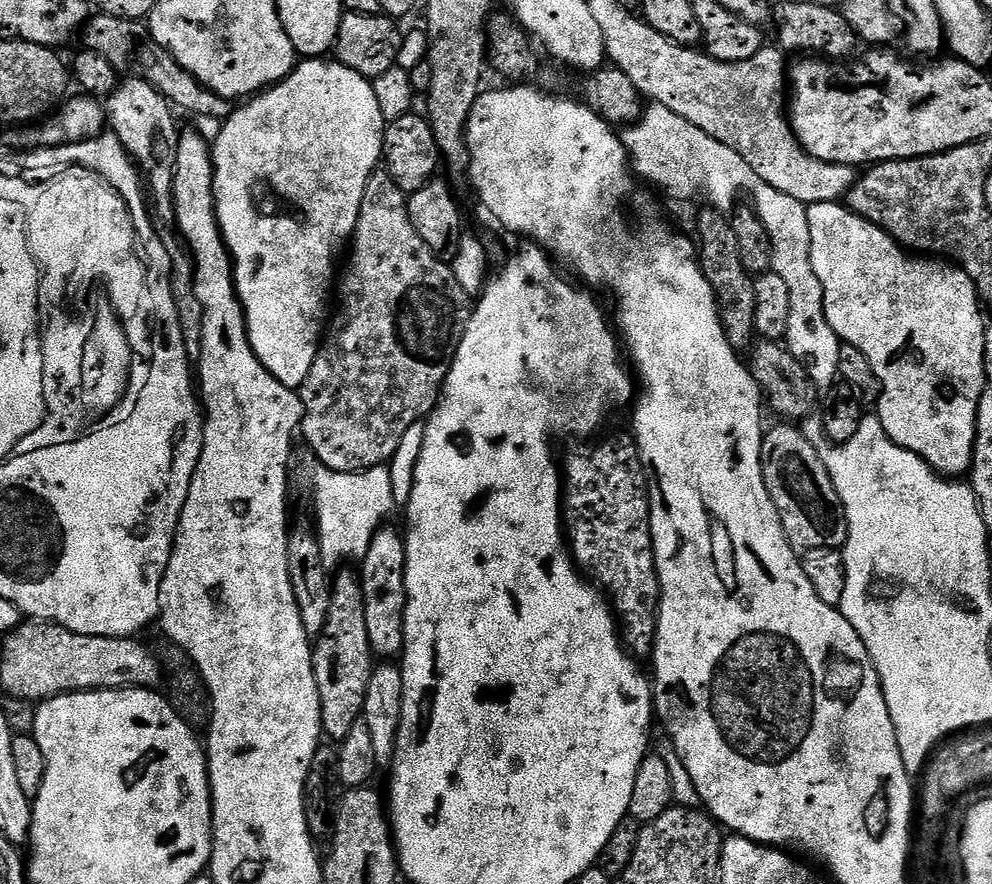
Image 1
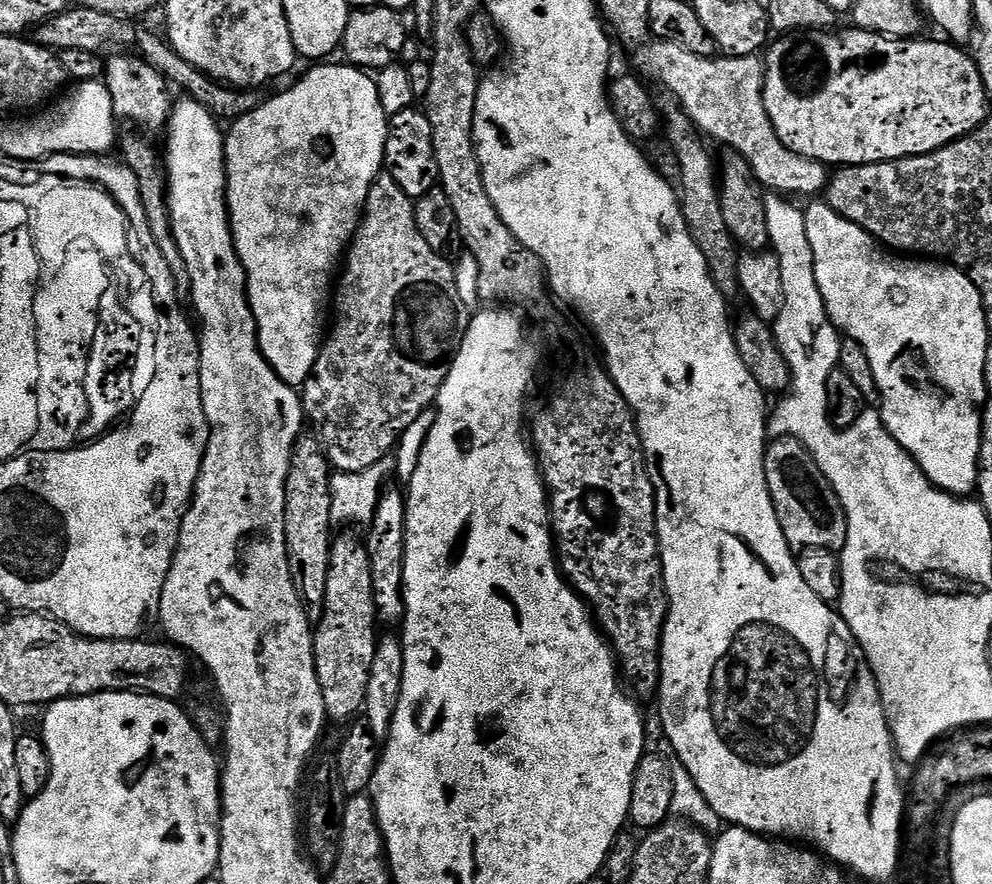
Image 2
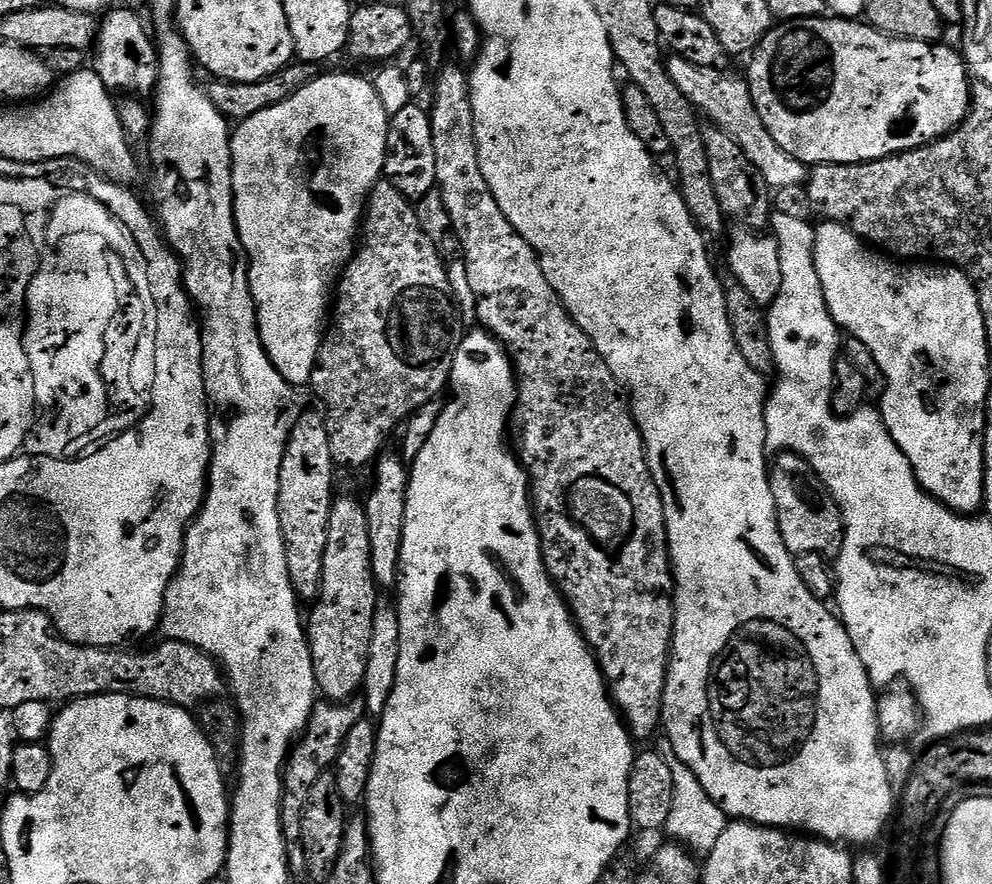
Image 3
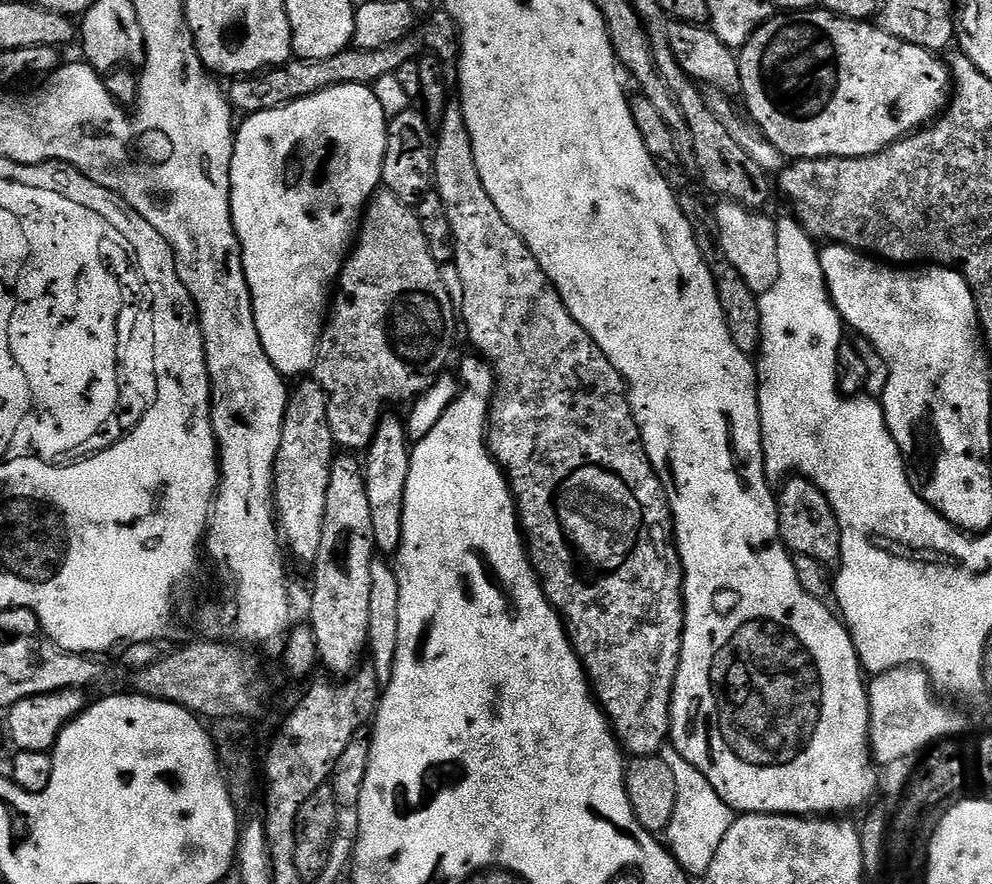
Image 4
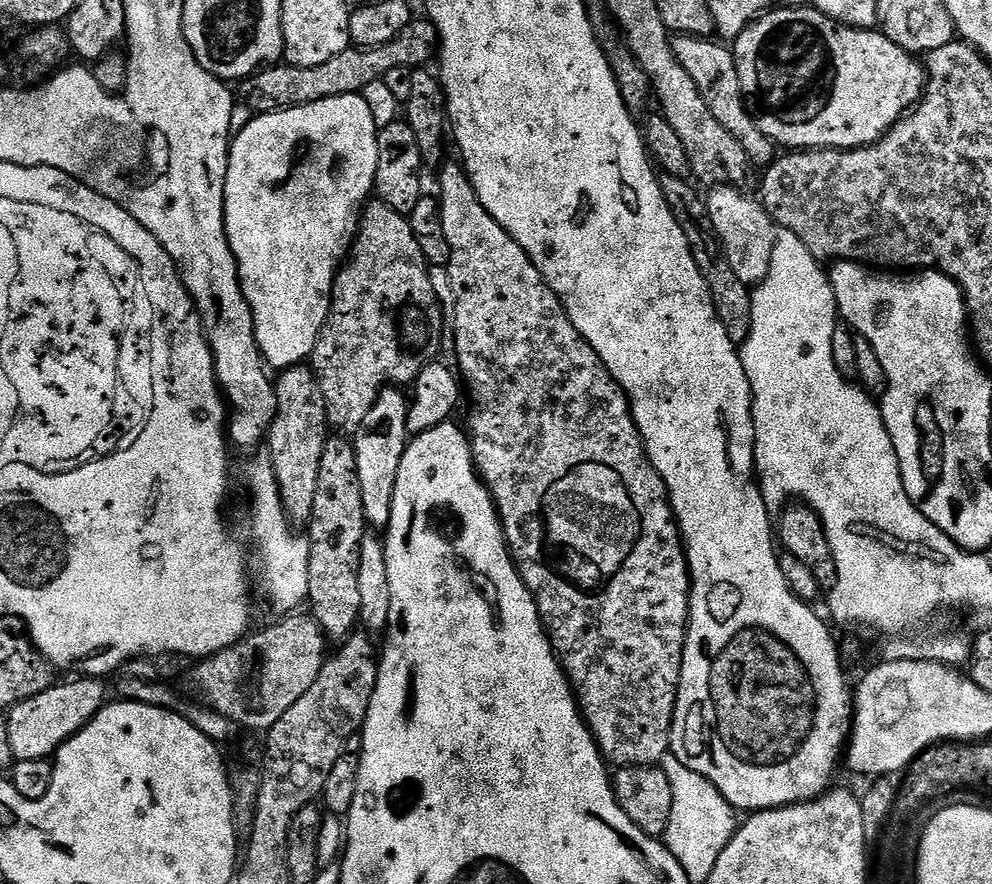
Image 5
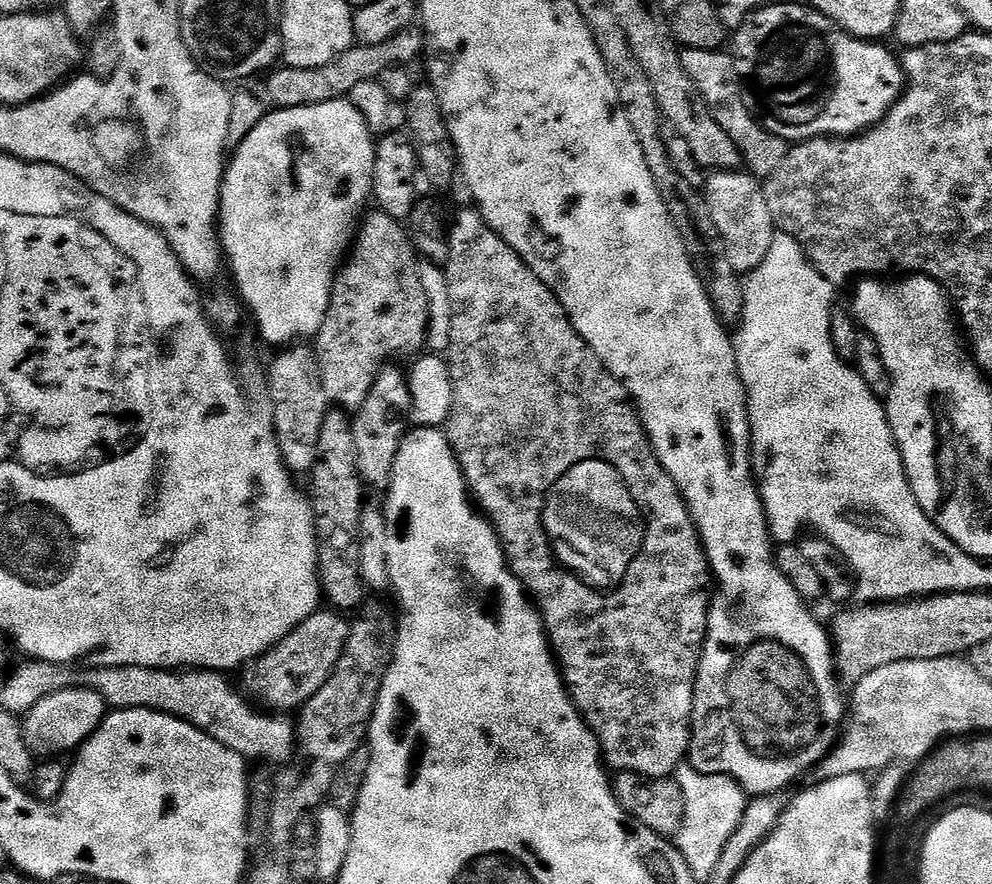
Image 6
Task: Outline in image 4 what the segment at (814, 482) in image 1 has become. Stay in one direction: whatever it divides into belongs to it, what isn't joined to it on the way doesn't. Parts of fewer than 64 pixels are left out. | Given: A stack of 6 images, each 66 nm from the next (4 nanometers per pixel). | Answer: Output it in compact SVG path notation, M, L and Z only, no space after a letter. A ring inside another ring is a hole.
M789 475L778 488L776 513L780 519L780 539L789 553L812 558L825 566L840 559L840 531L828 499L801 476Z

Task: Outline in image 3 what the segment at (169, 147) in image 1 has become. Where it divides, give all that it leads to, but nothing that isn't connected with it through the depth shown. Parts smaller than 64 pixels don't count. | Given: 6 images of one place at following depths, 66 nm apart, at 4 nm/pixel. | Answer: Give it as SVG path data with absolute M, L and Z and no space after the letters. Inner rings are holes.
M110 8L99 17L96 30L96 43L90 52L90 68L96 71L96 76L108 88L113 88L113 93L127 94L139 98L147 98L153 95L158 79L158 56L154 51L154 40L144 29L140 21L139 11L131 8Z

